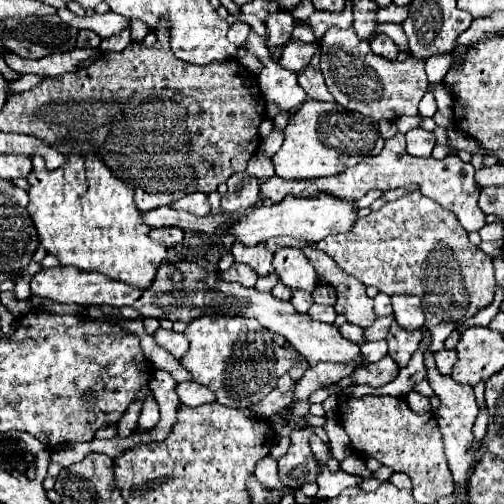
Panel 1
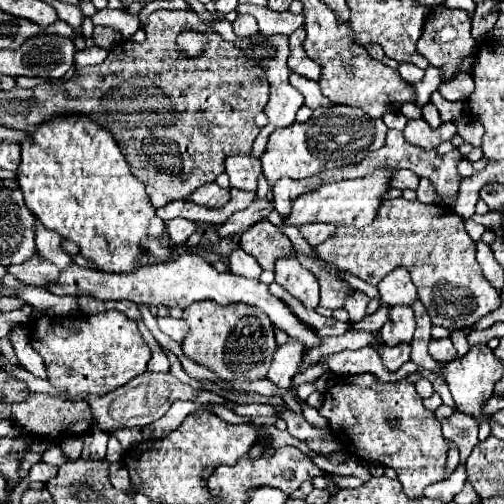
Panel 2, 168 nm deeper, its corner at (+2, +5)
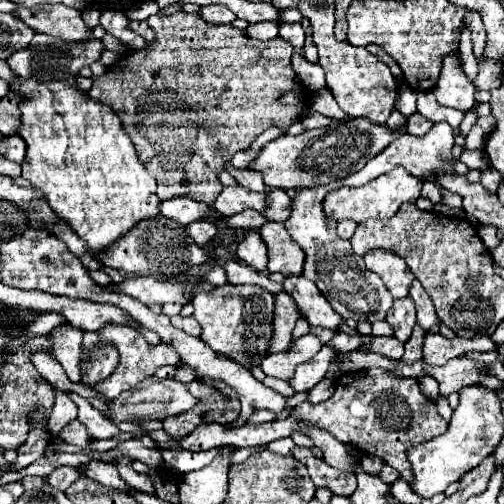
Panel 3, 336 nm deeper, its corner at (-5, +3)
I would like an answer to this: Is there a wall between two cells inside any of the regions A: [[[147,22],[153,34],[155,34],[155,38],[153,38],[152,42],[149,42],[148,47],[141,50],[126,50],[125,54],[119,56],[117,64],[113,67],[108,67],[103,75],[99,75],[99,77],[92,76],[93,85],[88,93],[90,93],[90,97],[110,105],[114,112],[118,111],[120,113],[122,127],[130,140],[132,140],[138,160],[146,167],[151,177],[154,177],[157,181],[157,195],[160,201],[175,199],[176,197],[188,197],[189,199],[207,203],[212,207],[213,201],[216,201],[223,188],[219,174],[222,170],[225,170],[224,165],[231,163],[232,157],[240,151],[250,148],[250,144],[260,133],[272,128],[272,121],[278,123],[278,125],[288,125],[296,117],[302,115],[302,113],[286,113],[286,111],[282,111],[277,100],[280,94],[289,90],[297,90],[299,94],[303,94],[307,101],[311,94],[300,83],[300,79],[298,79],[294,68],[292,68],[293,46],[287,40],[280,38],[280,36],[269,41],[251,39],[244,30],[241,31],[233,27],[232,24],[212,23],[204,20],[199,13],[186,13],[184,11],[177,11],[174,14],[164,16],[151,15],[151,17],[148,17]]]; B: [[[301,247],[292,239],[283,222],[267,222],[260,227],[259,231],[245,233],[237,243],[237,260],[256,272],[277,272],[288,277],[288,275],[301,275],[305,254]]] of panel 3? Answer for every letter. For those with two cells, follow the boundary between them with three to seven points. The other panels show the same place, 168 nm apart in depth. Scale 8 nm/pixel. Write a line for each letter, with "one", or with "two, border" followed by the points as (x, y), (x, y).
A: one
B: two, border (258, 231), (266, 249), (267, 271)

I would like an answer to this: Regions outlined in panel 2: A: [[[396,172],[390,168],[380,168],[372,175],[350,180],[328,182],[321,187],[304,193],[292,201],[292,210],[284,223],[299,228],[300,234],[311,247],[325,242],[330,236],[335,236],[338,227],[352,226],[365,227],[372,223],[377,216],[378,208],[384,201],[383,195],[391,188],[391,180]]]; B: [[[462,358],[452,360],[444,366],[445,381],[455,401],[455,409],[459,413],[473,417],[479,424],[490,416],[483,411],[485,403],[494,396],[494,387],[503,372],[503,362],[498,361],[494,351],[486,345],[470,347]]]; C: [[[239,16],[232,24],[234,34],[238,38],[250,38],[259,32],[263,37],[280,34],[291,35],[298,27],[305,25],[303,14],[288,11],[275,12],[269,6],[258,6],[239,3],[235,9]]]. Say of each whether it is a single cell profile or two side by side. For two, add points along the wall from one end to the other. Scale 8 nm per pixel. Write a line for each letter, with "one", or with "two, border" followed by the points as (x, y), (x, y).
A: two, border (299, 228), (302, 225), (314, 222), (329, 223), (336, 228)
B: one
C: two, border (239, 15), (250, 14), (255, 19), (260, 31)

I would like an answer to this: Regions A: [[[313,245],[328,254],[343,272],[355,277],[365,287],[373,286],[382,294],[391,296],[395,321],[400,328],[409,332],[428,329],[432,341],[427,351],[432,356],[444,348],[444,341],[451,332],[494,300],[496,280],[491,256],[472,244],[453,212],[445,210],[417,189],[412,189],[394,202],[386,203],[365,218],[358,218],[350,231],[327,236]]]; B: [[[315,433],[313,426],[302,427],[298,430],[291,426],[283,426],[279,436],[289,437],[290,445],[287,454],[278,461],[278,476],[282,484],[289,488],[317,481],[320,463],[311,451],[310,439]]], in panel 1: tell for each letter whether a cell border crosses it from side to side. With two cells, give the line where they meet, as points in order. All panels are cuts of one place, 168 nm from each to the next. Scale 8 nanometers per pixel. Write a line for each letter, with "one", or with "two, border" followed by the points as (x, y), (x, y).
A: two, border (391, 296), (400, 293), (405, 295), (414, 294), (420, 300), (426, 328)
B: one

